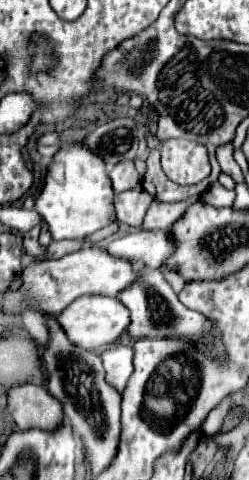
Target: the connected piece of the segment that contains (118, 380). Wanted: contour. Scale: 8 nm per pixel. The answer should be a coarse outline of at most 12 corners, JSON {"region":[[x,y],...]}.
{"region":[[132,349],[102,353],[106,381],[124,391],[132,375]]}

